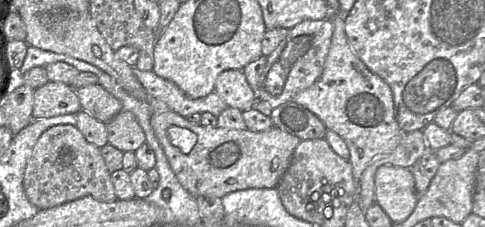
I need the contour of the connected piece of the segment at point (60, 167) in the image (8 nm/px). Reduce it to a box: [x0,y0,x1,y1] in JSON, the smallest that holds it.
[23,125,117,210]

